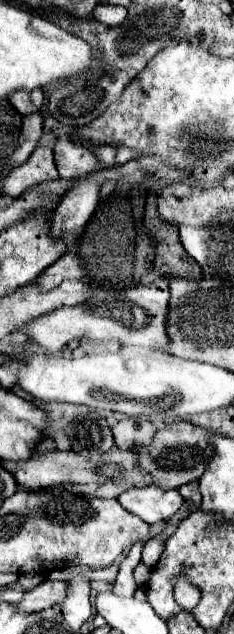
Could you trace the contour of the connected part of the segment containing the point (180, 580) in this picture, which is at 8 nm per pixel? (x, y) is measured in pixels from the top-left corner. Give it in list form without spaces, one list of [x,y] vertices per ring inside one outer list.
[[[179,574],[173,578],[173,596],[175,596],[175,602],[185,610],[193,610],[201,600],[199,588],[193,582],[189,582],[185,574]]]

